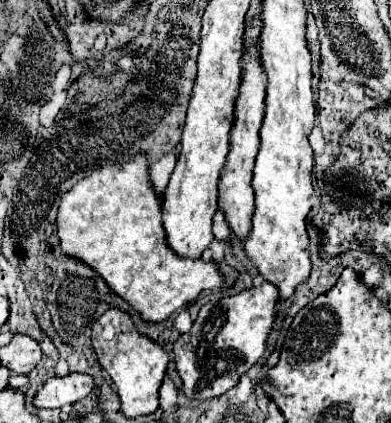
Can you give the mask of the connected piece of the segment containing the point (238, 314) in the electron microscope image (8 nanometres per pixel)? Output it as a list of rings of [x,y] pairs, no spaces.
[[[271,283],[247,289],[235,297],[223,297],[217,303],[209,301],[201,307],[189,333],[183,333],[173,343],[177,373],[183,381],[187,399],[213,399],[235,387],[239,377],[249,371],[265,353],[267,335],[273,329],[277,313],[277,289]]]

